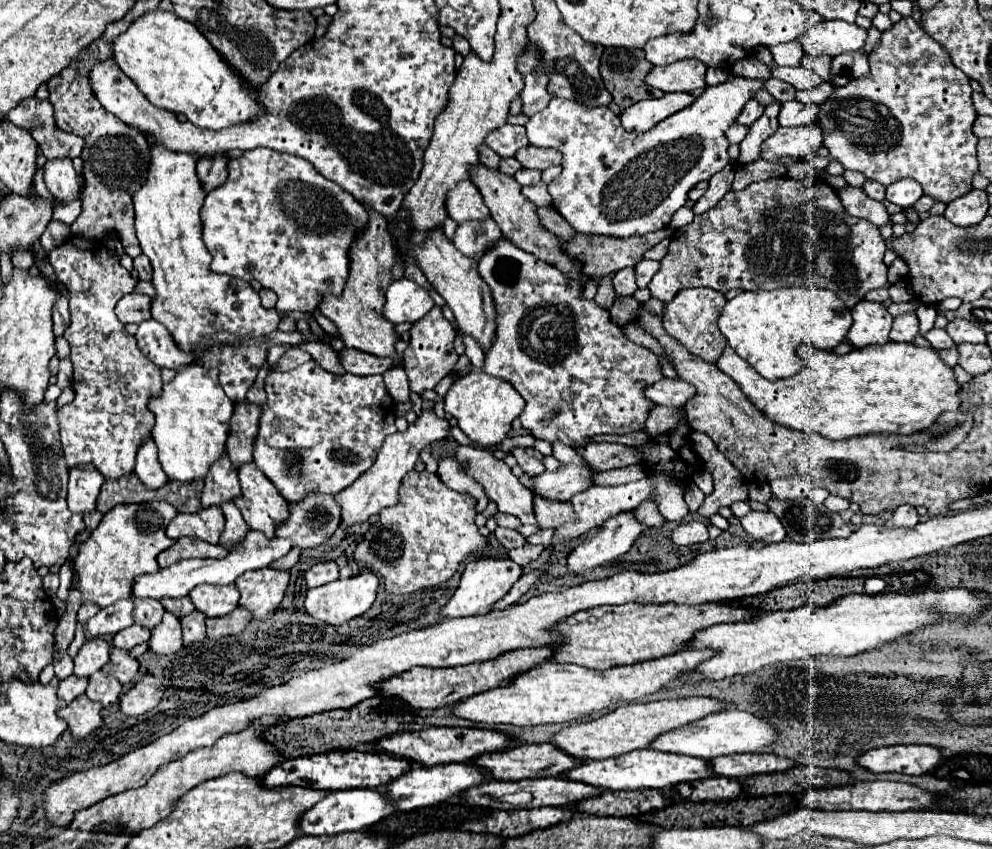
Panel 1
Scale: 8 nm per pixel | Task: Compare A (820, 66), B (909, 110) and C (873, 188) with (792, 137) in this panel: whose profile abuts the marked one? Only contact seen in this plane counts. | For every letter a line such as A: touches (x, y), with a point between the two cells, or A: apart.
A: apart
B: touches (822, 132)
C: apart

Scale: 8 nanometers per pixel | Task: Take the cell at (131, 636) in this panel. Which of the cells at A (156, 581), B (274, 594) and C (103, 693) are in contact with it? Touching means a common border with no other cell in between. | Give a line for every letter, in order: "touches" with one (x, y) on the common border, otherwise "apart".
A: apart
B: apart
C: apart

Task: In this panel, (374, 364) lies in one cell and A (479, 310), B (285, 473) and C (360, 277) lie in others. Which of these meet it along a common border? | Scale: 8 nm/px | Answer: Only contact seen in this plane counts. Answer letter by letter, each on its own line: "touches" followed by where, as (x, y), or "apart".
A: apart
B: touches (362, 376)
C: touches (371, 353)

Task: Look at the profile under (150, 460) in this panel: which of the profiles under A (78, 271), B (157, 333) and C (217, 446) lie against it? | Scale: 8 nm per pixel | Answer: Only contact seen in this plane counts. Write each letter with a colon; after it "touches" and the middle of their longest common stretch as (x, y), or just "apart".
A: touches (137, 453)
B: apart
C: touches (158, 459)

